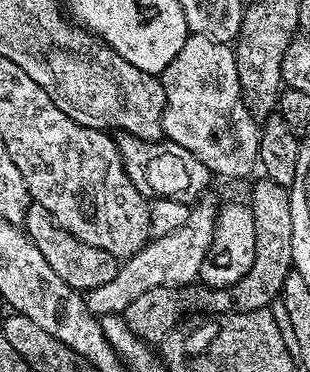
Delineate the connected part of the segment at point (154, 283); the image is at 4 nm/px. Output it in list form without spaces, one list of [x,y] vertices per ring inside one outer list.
[[[200,200],[192,208],[189,219],[183,226],[160,237],[152,236],[143,248],[126,258],[109,283],[101,283],[101,287],[86,290],[87,310],[96,315],[122,315],[125,307],[129,307],[137,295],[145,295],[145,291],[153,291],[153,287],[174,287],[194,282],[201,271],[201,263],[207,261],[207,252],[213,243],[217,205],[207,200]]]

